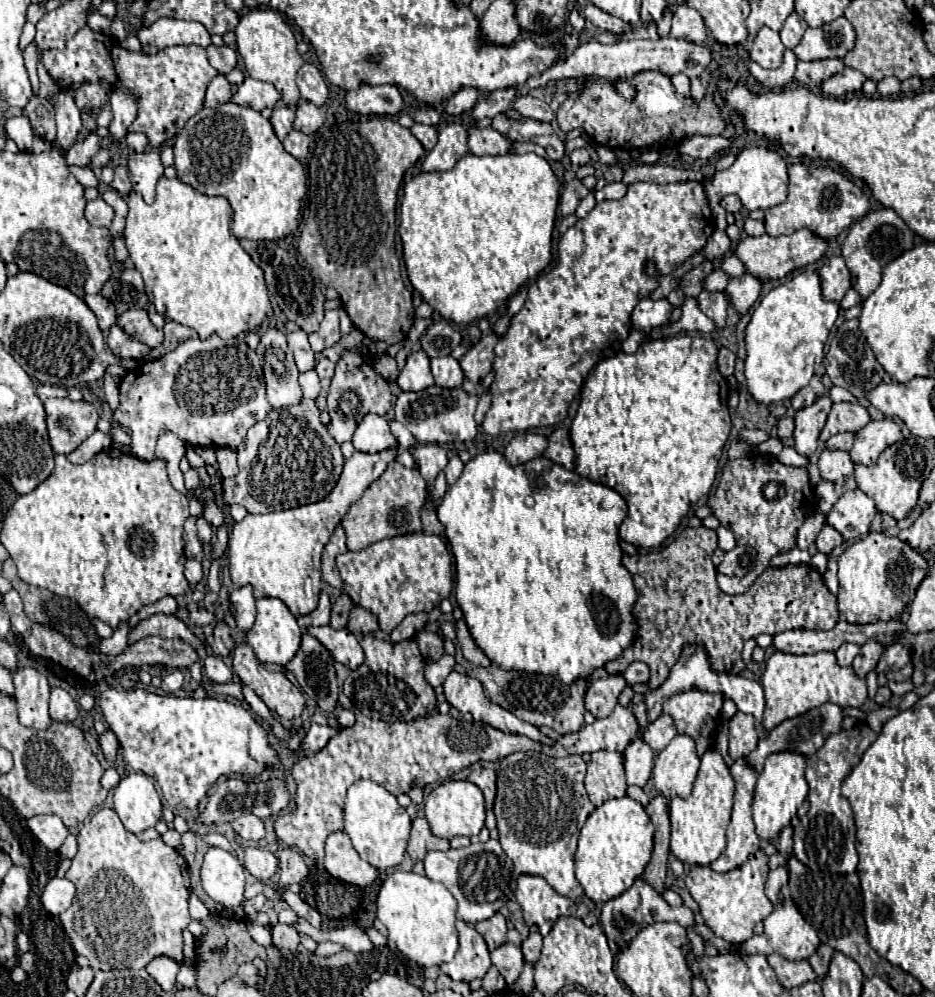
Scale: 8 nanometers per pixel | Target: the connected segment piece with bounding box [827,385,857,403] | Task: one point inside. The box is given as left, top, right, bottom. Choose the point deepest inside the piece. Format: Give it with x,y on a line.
837,394

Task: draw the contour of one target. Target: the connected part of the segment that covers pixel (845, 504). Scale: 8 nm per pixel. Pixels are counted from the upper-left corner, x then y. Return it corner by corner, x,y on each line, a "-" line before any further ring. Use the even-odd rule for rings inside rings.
853,489
837,499
825,521
835,527
847,541
853,541
869,533
875,513
877,509
873,499
867,497
861,489

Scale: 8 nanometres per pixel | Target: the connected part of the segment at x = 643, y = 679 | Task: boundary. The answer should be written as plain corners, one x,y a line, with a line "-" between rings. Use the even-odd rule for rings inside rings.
635,661
631,663
625,673
623,673
627,685
635,685
635,683
647,683
649,681
649,667
647,663
641,663
641,661

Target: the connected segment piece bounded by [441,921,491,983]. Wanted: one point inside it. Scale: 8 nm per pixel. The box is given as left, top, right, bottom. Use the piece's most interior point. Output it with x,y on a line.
472,960

